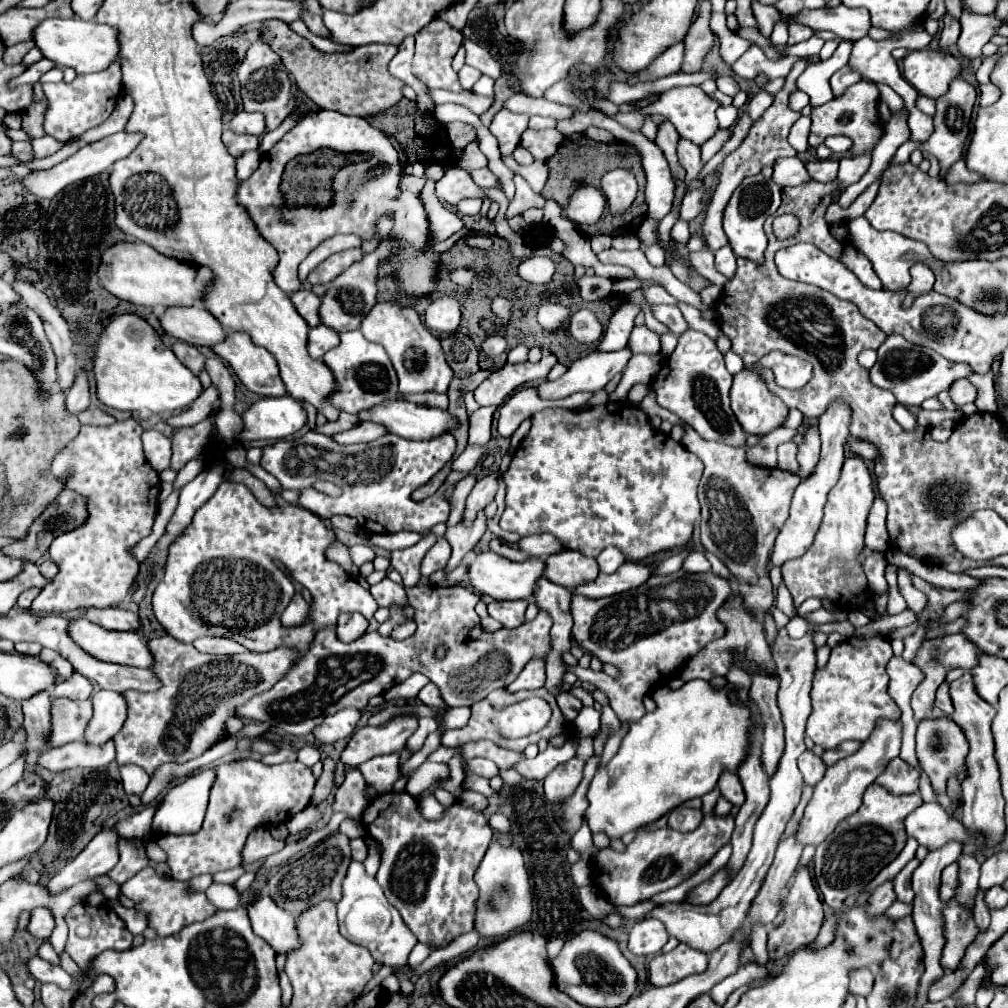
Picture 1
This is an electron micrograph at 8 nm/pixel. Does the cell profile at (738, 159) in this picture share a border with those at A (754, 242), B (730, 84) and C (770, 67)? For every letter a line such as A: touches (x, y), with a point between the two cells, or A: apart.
A: touches (727, 203)
B: apart
C: touches (791, 68)

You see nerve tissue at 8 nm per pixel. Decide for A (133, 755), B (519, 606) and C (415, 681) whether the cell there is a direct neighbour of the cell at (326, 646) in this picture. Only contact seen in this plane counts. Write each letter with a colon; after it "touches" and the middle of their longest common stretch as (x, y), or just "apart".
A: touches (265, 690)
B: touches (514, 628)
C: touches (407, 678)

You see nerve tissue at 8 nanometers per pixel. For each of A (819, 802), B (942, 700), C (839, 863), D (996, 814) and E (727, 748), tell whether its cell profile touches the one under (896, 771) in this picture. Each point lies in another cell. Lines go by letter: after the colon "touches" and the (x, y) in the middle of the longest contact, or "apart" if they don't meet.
A: touches (885, 767)
B: apart
C: touches (894, 792)
D: apart
E: apart

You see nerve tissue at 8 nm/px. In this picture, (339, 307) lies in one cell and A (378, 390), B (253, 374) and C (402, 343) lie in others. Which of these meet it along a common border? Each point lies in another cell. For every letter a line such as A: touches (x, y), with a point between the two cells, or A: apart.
A: touches (348, 330)
B: apart
C: touches (366, 314)

